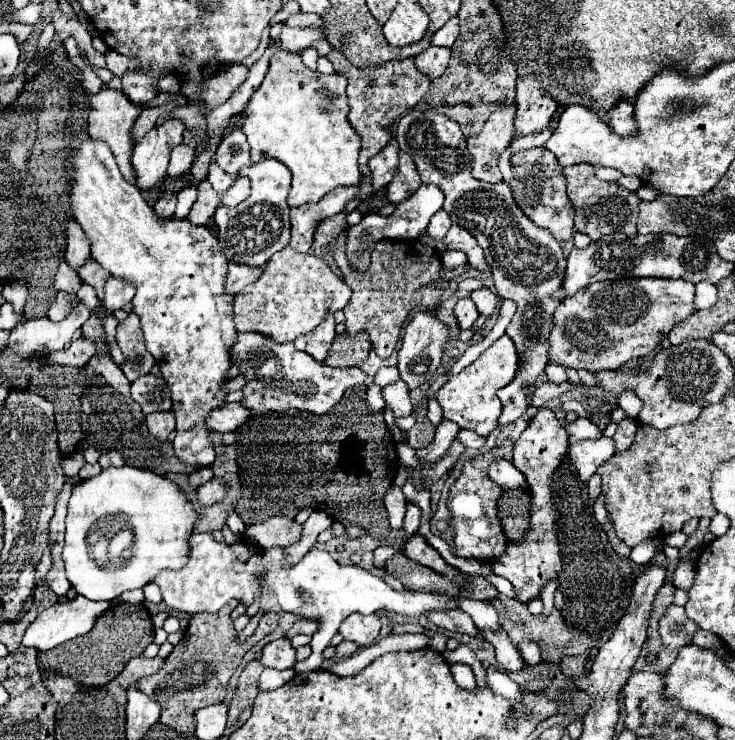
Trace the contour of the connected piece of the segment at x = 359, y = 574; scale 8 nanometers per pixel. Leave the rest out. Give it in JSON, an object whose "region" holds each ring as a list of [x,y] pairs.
{"region":[[[193,534],[191,536],[191,558],[183,570],[165,570],[157,576],[155,584],[161,588],[163,602],[169,608],[197,614],[197,612],[217,612],[231,598],[251,604],[257,594],[271,588],[277,594],[277,600],[285,612],[293,612],[305,618],[321,620],[319,632],[311,640],[311,655],[295,664],[295,672],[313,672],[323,664],[323,650],[331,644],[331,638],[337,634],[341,620],[353,612],[371,614],[377,610],[387,610],[403,616],[425,616],[429,610],[455,610],[459,608],[455,600],[441,592],[397,592],[381,578],[357,566],[341,566],[323,550],[309,550],[309,554],[293,568],[285,568],[283,548],[263,550],[251,544],[239,542],[233,546],[217,542],[211,534]]]}

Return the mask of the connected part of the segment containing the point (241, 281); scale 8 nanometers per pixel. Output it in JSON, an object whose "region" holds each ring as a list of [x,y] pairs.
{"region":[[[229,264],[229,278],[227,278],[227,288],[229,292],[239,292],[247,284],[255,282],[263,274],[265,266],[245,266],[245,264]]]}

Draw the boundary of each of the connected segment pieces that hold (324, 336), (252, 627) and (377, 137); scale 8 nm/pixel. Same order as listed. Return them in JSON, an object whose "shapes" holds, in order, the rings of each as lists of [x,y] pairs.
{"shapes":[[[[329,316],[329,320],[325,320],[325,324],[321,324],[317,330],[309,332],[307,338],[307,354],[311,354],[317,362],[323,362],[327,358],[327,352],[333,344],[335,338],[335,322],[333,316]]],[[[259,613],[251,618],[249,624],[241,632],[239,632],[237,638],[238,642],[244,642],[251,636],[251,634],[253,634],[253,632],[255,632],[263,615],[263,613]]],[[[331,50],[327,54],[331,60],[333,68],[337,74],[343,74],[347,78],[347,98],[349,98],[349,122],[361,136],[361,154],[359,154],[359,164],[361,164],[361,174],[369,174],[367,160],[375,156],[387,142],[393,138],[393,124],[397,118],[401,118],[407,110],[411,110],[429,90],[429,78],[421,76],[421,72],[415,70],[413,58],[397,60],[397,62],[387,62],[381,66],[365,66],[357,68],[353,66],[339,50]]]]}

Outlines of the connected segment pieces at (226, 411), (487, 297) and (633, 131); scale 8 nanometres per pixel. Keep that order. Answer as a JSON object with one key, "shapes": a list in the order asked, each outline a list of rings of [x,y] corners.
{"shapes":[[[[231,402],[225,408],[219,408],[217,412],[209,414],[207,420],[207,428],[215,430],[215,432],[233,432],[239,426],[243,426],[247,422],[247,418],[251,416],[251,410],[247,410],[243,404]]],[[[481,288],[481,290],[475,290],[471,292],[471,300],[475,302],[477,306],[477,312],[485,318],[497,314],[497,304],[499,304],[499,296],[495,292],[491,292],[489,288]]],[[[621,100],[621,104],[617,104],[617,108],[613,108],[613,112],[609,112],[611,118],[611,126],[613,132],[617,136],[637,136],[637,124],[635,124],[635,114],[633,114],[633,104],[627,100]]]]}

